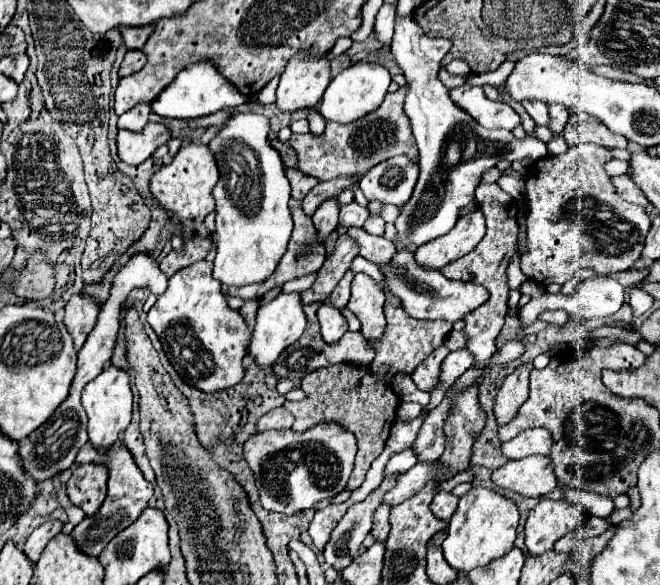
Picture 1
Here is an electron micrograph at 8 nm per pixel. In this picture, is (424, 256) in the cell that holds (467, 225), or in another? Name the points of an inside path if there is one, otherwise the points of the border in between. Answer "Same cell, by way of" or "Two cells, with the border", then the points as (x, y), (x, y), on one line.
Same cell, by way of (445, 243)

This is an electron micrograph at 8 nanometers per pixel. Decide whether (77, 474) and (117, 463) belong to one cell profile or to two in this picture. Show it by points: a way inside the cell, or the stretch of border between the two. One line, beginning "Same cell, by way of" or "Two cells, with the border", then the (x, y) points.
Two cells, with the border (87, 517), (94, 516), (94, 514), (98, 512), (100, 506), (102, 506), (104, 500), (106, 499), (106, 496), (108, 495), (109, 470), (107, 466)

